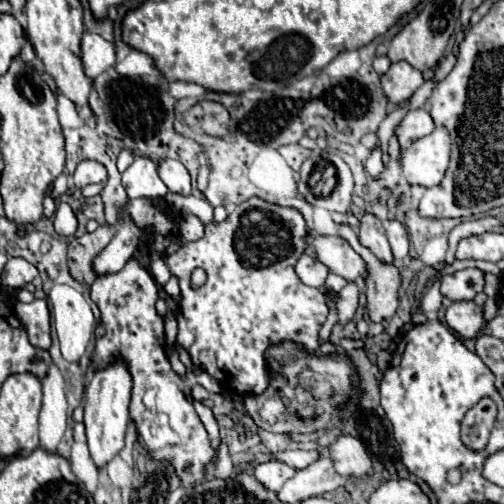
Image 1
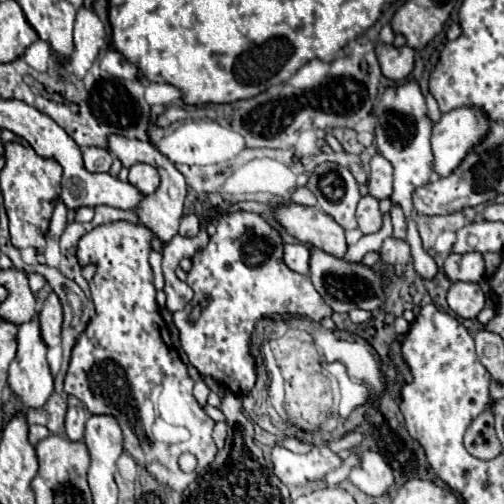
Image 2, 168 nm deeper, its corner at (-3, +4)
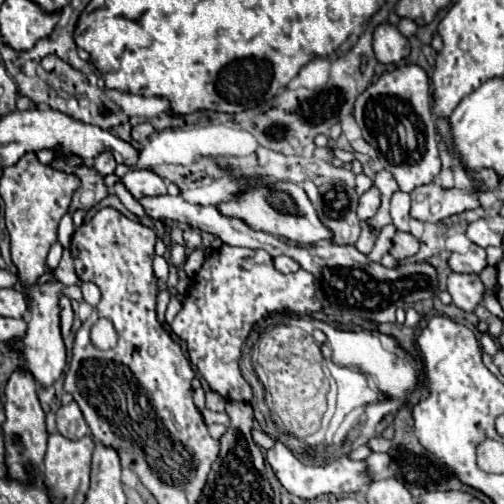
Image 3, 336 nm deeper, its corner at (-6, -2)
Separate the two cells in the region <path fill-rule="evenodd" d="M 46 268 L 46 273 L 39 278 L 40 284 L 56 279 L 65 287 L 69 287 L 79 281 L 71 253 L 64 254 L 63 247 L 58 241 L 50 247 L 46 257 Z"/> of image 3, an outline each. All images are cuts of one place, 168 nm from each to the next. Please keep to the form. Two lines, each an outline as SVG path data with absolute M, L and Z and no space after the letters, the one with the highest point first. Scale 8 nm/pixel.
M58 241L52 244L50 247L50 251L48 252L48 256L46 257L46 268L47 272L55 272L56 268L58 268L61 256L63 256L64 251L61 244Z
M71 253L63 254L55 272L51 273L46 271L46 273L39 278L39 283L42 284L43 282L54 279L62 282L65 287L76 285L76 282L79 281L78 275L76 275L75 265Z

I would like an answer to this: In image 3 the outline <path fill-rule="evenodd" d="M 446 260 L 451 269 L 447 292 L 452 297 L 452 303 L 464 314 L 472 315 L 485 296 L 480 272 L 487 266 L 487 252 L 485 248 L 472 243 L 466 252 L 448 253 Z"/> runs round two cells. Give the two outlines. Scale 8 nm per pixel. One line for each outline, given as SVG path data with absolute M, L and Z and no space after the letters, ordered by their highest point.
M471 244L466 252L452 252L446 256L451 271L463 274L478 273L487 266L487 252L477 244Z
M451 271L447 279L447 292L453 305L464 314L472 315L477 305L483 301L485 289L478 273L459 273Z

